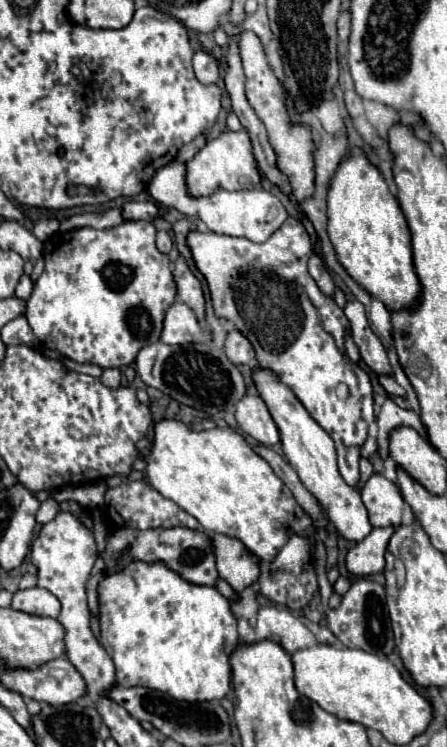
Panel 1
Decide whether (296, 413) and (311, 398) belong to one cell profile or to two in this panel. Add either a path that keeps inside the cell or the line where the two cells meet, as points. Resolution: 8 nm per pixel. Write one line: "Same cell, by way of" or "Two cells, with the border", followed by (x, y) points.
Two cells, with the border (265, 368), (269, 368), (278, 374), (279, 379), (292, 389), (292, 392), (304, 405), (308, 414), (330, 435), (330, 438), (334, 441), (336, 451)

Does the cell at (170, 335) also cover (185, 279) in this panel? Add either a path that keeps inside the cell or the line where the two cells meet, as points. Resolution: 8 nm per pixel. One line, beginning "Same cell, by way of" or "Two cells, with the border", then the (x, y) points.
Two cells, with the border (177, 299), (187, 304), (191, 311), (194, 311), (200, 324), (204, 326)

